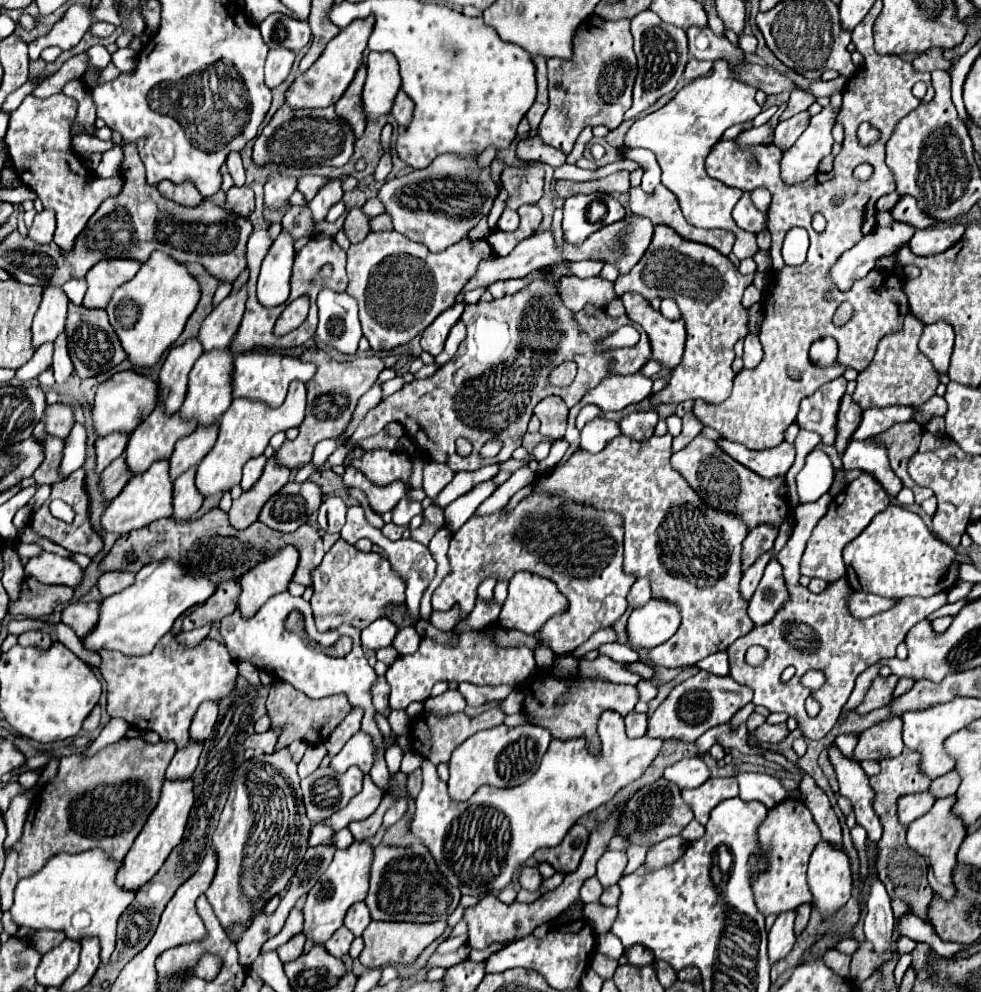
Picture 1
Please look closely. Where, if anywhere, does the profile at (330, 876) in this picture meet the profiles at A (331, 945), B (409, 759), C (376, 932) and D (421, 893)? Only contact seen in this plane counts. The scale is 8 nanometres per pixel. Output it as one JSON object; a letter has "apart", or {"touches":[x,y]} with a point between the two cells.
{"A":{"touches":[331,935]},"B":"apart","C":"apart","D":{"touches":[369,874]}}

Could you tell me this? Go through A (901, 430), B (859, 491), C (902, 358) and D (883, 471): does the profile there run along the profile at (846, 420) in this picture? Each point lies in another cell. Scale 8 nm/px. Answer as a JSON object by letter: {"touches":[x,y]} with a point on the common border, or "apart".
{"A":"apart","B":"apart","C":{"touches":[856,402]},"D":{"touches":[846,448]}}

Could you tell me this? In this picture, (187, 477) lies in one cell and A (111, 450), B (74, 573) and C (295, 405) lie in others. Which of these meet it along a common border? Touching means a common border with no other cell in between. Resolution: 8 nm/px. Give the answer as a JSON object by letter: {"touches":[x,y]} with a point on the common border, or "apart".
{"A":"apart","B":"apart","C":{"touches":[196,486]}}

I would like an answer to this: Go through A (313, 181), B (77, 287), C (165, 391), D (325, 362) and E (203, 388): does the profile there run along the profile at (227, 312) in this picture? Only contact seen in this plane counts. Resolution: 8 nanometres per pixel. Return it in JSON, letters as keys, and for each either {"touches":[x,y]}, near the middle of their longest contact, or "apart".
{"A":"apart","B":"apart","C":{"touches":[201,343]},"D":"apart","E":{"touches":[218,349]}}

